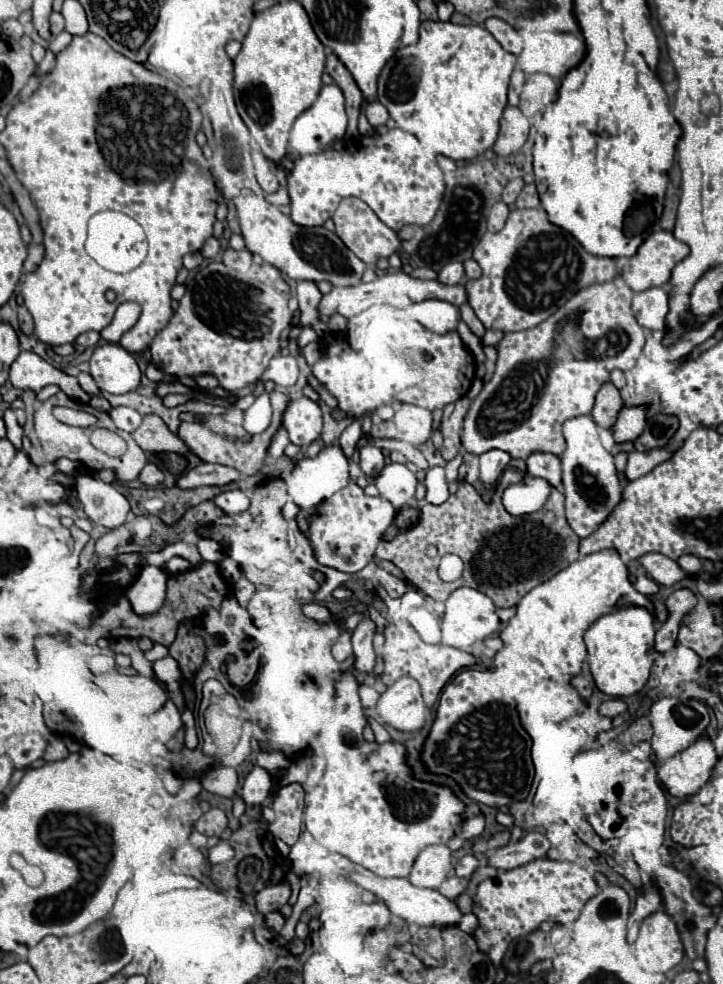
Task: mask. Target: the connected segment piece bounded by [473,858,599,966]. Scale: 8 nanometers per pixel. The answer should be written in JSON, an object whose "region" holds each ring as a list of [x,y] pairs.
{"region":[[[539,858],[519,868],[499,872],[495,878],[481,882],[475,892],[473,914],[479,918],[479,928],[473,936],[479,950],[485,952],[495,966],[499,966],[511,940],[537,930],[541,922],[575,922],[581,908],[597,892],[599,886],[595,878],[575,862]]]}

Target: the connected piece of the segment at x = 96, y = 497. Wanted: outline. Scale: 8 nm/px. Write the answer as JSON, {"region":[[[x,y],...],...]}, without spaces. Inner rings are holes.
{"region":[[[83,474],[75,482],[75,490],[91,522],[101,524],[109,530],[125,522],[129,514],[129,502],[121,492],[115,490],[113,484]]]}

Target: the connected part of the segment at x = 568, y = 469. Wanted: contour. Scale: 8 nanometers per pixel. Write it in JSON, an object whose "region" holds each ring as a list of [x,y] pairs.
{"region":[[[577,416],[565,422],[563,436],[567,440],[567,450],[561,456],[563,462],[563,488],[565,488],[565,514],[567,522],[579,538],[593,534],[605,518],[621,502],[623,486],[617,478],[613,456],[601,446],[597,424],[589,416]]]}

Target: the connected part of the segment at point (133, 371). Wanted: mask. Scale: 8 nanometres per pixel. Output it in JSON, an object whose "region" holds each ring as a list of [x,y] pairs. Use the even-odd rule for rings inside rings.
{"region":[[[119,344],[97,346],[89,364],[89,374],[103,392],[125,394],[137,390],[141,382],[141,370],[135,358]]]}

